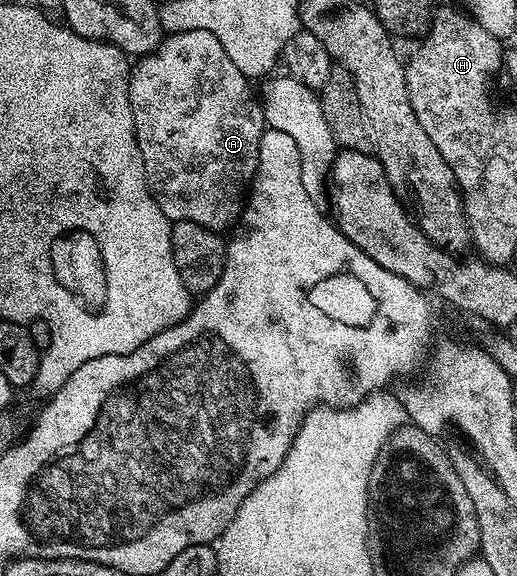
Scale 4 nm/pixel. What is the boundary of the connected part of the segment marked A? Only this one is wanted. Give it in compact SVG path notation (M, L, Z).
M185 30L173 34L164 35L159 47L148 56L138 57L134 61L129 78L129 102L133 110L133 122L135 123L135 137L137 146L141 150L141 158L145 162L145 174L147 184L151 192L155 195L155 200L159 204L159 209L167 215L168 221L184 220L185 222L197 222L206 228L224 230L230 226L234 220L240 219L245 207L245 197L249 192L249 185L255 179L257 170L257 158L259 157L259 139L263 137L265 131L265 121L263 119L262 103L251 93L248 77L237 70L229 55L225 52L225 47L207 30Z

